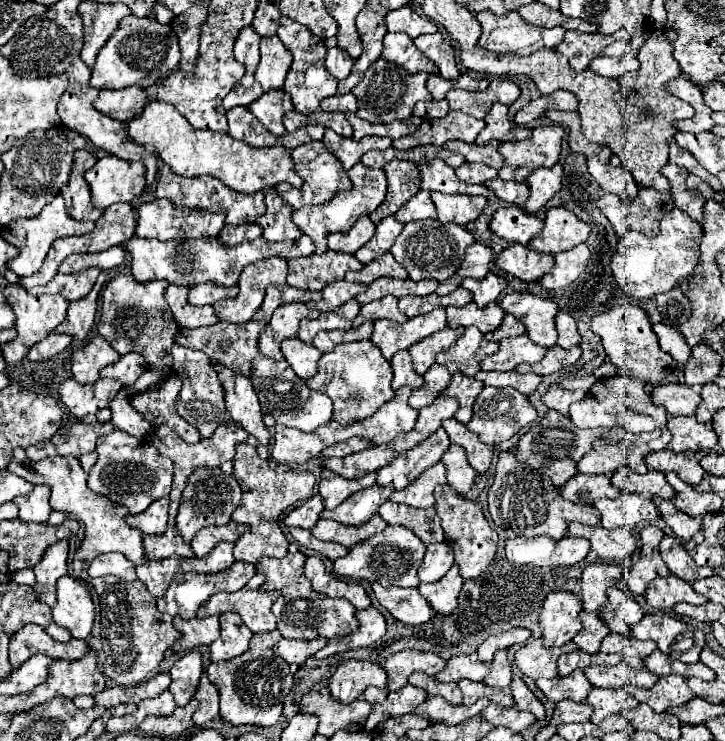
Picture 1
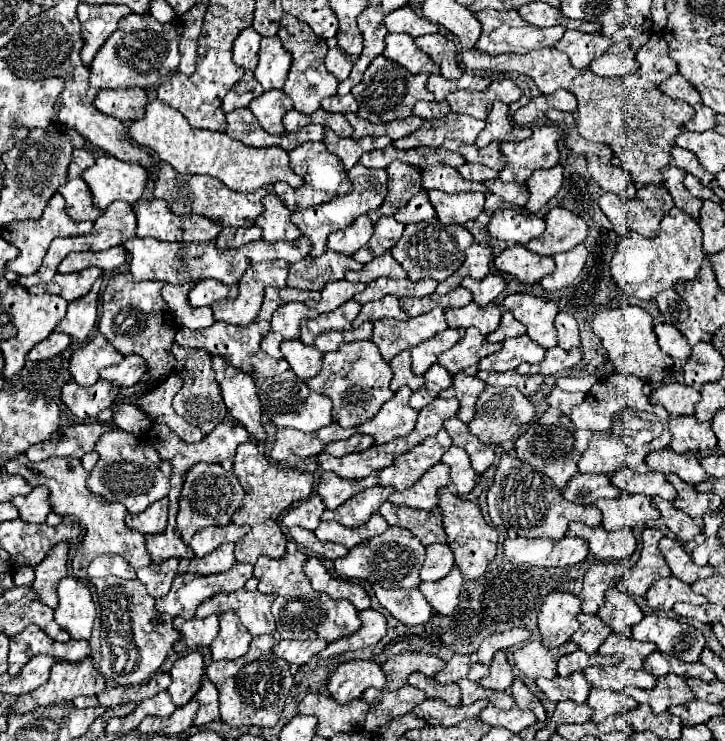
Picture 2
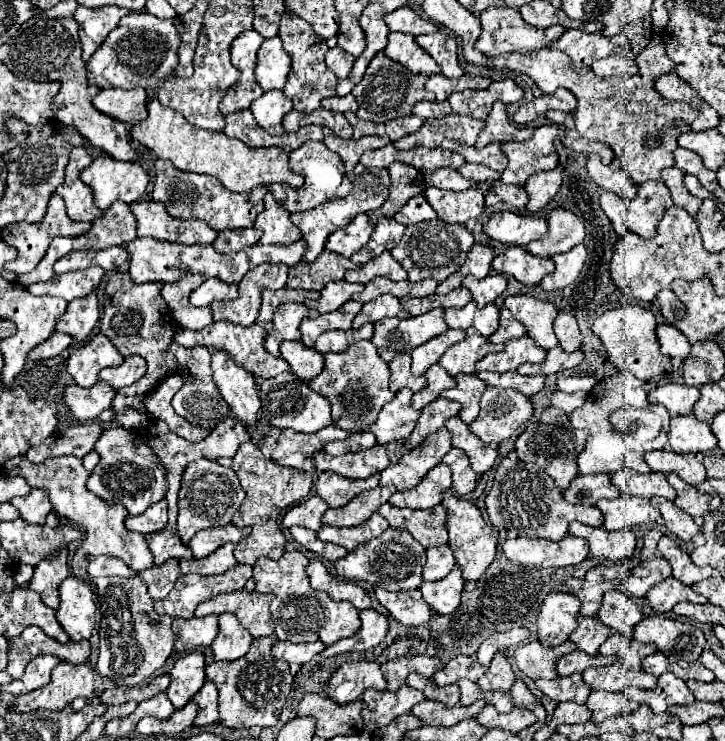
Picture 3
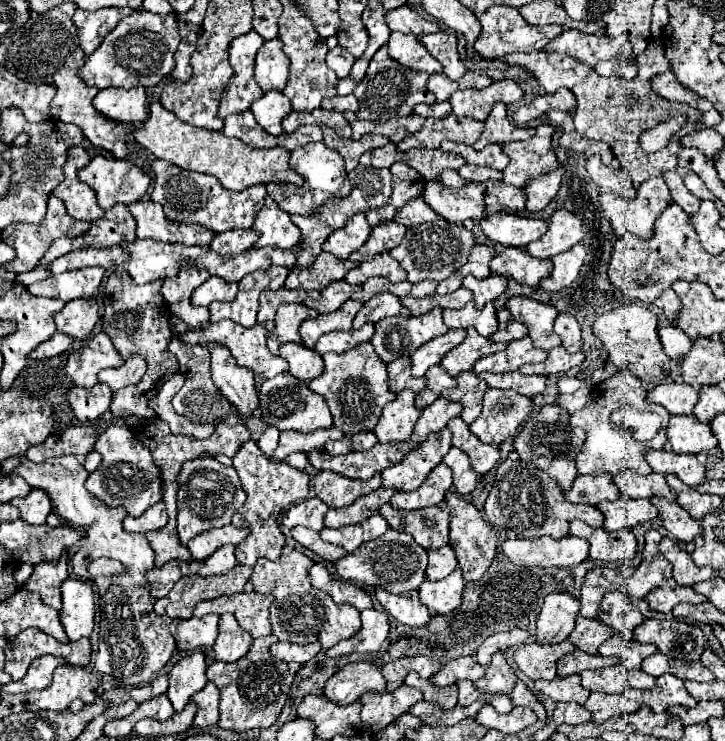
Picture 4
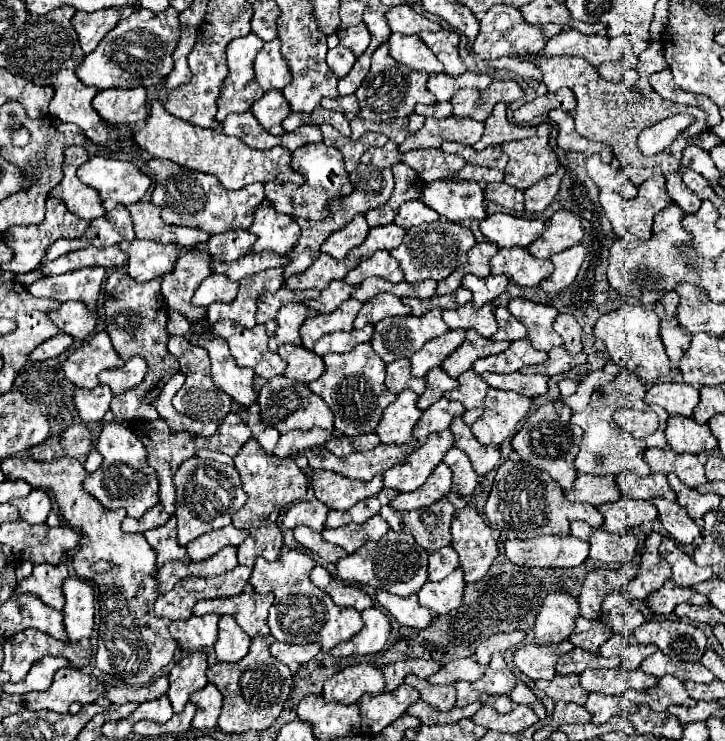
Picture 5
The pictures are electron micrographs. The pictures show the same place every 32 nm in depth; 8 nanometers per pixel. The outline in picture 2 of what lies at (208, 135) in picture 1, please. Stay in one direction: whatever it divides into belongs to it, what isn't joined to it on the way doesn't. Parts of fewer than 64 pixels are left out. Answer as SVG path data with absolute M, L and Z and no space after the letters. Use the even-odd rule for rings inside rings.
M154 100L146 106L144 118L134 120L130 124L128 134L140 146L152 148L158 154L158 158L168 162L176 172L210 174L214 178L220 178L230 190L236 192L254 192L276 182L288 182L292 188L300 188L300 184L304 184L304 180L290 170L290 158L284 148L252 148L230 138L226 132L192 128L178 110L160 100Z

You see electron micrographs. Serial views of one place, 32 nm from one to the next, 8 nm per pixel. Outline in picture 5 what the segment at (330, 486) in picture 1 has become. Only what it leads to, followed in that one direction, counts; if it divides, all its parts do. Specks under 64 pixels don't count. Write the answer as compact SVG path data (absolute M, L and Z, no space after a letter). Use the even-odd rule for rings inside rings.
M316 470L312 474L312 488L316 498L320 498L320 502L324 502L328 508L348 510L358 500L366 496L374 496L382 490L382 474L374 476L368 482L360 482L328 470Z

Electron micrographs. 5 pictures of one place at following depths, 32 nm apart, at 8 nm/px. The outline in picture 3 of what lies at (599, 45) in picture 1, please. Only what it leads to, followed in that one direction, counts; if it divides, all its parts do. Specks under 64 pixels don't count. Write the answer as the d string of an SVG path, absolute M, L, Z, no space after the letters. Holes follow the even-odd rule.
M566 30L560 40L550 44L552 48L566 52L574 64L590 66L594 60L610 56L610 52L616 48L616 42L612 44L612 38L606 38L604 34L586 34L582 30Z

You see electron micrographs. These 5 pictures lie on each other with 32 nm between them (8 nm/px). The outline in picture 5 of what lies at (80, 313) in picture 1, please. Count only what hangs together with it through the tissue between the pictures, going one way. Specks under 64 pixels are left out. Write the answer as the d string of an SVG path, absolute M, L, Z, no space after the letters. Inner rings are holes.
M64 302L58 310L54 310L54 324L60 332L77 340L86 340L96 326L96 312L80 302Z

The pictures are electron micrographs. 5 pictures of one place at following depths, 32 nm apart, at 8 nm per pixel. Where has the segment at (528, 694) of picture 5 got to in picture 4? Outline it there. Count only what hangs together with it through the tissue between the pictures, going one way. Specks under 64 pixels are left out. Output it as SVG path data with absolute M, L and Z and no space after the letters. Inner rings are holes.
M518 680L518 682L514 684L510 698L512 698L512 702L514 702L516 706L532 708L532 712L538 716L538 720L540 720L540 722L546 722L546 710L544 710L544 706L542 706L542 702L528 690L528 686L526 686L522 680Z

